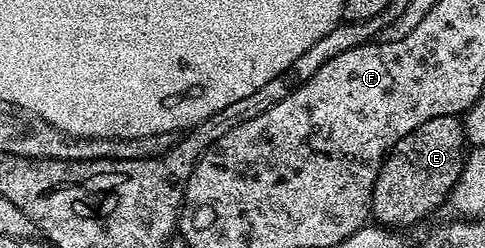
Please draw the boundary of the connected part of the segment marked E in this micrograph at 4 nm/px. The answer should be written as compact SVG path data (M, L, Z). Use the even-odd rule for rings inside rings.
M454 115L425 121L413 133L401 137L383 160L371 194L371 215L376 224L388 229L411 227L431 215L451 198L451 190L463 172L465 162L463 124Z

